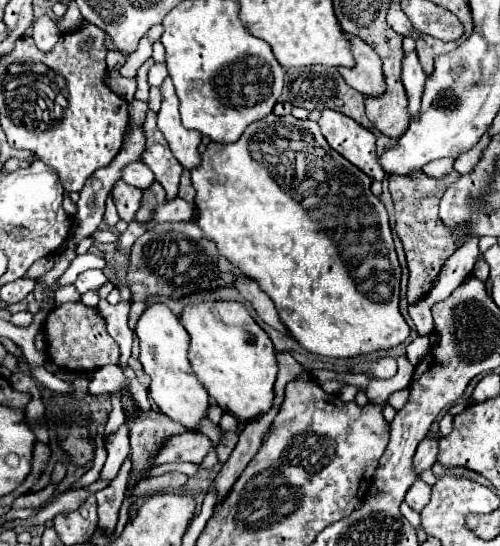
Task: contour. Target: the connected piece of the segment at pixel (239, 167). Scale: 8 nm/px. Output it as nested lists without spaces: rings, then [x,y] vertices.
[[[270,113],[262,121],[252,123],[244,135],[230,145],[222,143],[210,143],[208,149],[202,153],[202,163],[192,171],[192,185],[196,189],[196,209],[198,209],[198,227],[206,233],[208,239],[212,239],[218,245],[218,251],[228,259],[234,261],[236,267],[240,267],[248,277],[258,281],[260,289],[274,301],[280,319],[292,333],[292,337],[310,353],[332,357],[332,359],[352,359],[360,355],[370,355],[376,351],[394,349],[400,343],[404,343],[410,335],[410,327],[404,321],[400,313],[400,277],[402,267],[398,263],[390,225],[388,225],[388,213],[386,207],[380,203],[378,197],[370,191],[370,177],[362,173],[358,167],[354,167],[350,161],[346,161],[340,153],[336,153],[328,141],[322,137],[318,123],[314,121],[300,121],[292,115],[276,117]]]

